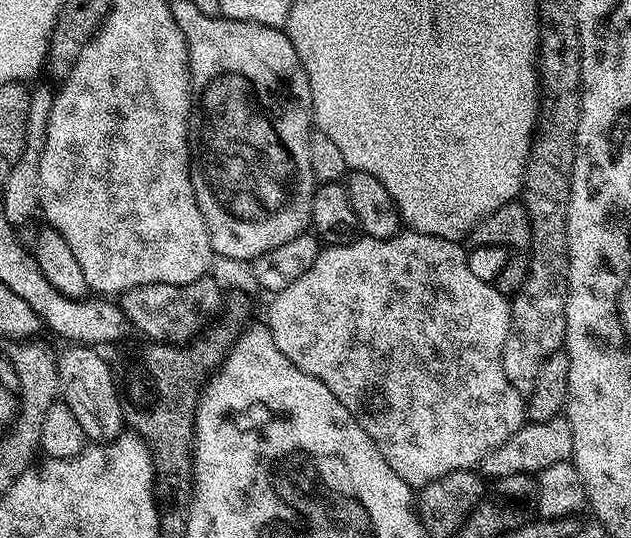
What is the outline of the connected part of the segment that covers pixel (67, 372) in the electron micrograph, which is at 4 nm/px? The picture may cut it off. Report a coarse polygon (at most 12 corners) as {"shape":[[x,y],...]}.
{"shape":[[90,345],[57,357],[62,404],[88,442],[124,432],[113,365]]}

